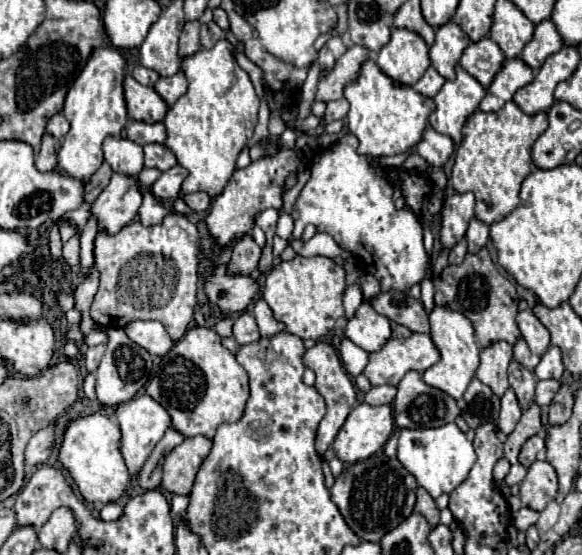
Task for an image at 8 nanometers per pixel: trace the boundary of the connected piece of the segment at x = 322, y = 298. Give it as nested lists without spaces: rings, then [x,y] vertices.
[[[294,256],[274,266],[262,288],[262,298],[274,310],[274,316],[286,324],[286,330],[300,338],[318,340],[328,334],[342,318],[342,292],[346,290],[346,270],[326,256]]]

